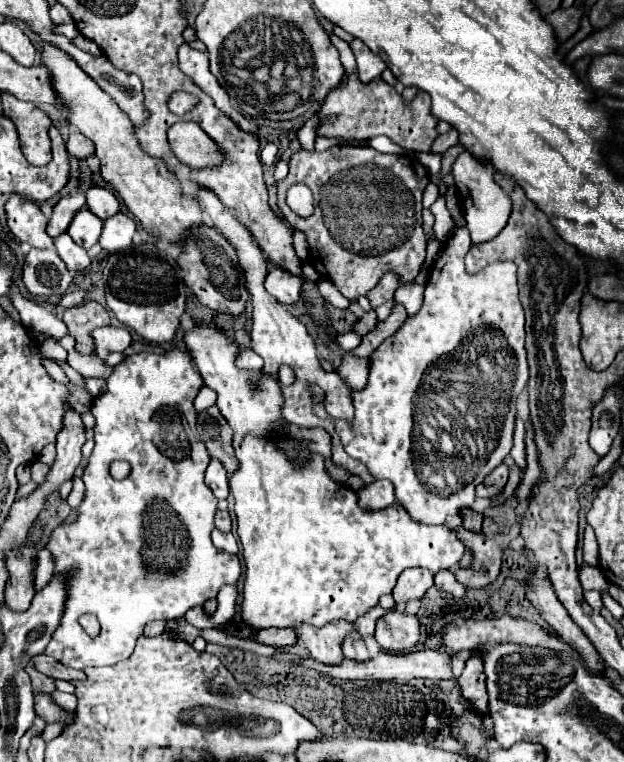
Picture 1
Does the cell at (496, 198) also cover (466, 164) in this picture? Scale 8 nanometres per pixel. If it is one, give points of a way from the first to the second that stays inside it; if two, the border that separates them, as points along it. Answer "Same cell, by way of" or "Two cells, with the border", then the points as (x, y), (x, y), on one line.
Same cell, by way of (484, 179)

